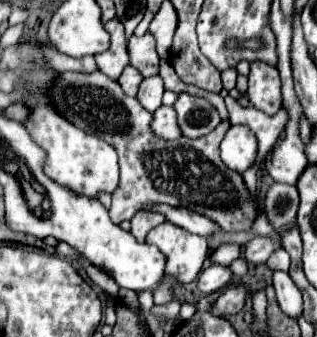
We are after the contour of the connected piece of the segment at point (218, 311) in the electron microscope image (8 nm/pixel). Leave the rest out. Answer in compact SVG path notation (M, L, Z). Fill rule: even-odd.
M228 286L216 300L212 314L226 316L226 314L238 314L244 308L244 300L248 296L246 286Z

